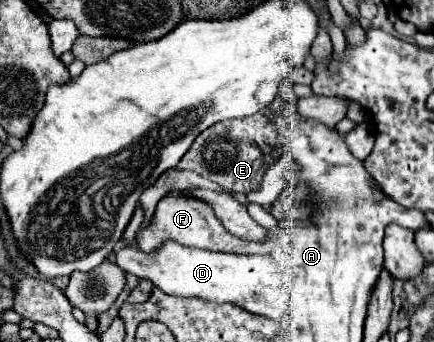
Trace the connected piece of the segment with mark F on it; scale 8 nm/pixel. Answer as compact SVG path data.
M167 194L165 198L161 198L151 226L137 232L137 244L143 252L155 252L155 248L159 248L167 240L179 242L183 246L215 250L215 252L233 252L233 254L269 254L273 250L273 232L267 232L265 242L249 242L249 240L245 242L233 236L231 232L227 232L225 226L213 216L213 210L205 202L175 194Z

